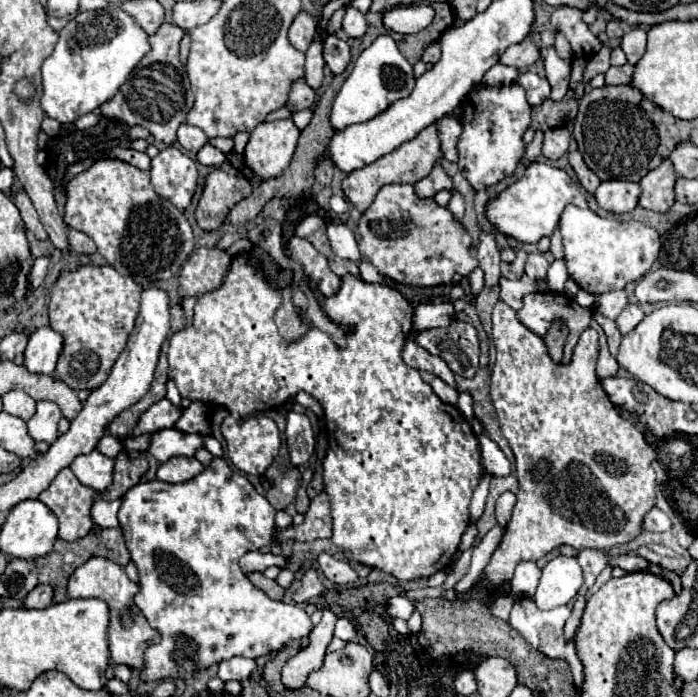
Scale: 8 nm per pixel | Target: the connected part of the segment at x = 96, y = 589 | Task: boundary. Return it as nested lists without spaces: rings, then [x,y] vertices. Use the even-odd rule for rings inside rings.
[[[92,557],[84,565],[80,565],[68,579],[68,597],[70,599],[98,597],[108,603],[108,607],[110,607],[108,641],[110,641],[112,661],[116,665],[128,665],[132,669],[142,669],[146,647],[158,643],[160,635],[146,623],[146,617],[142,615],[142,611],[138,611],[138,607],[134,607],[136,593],[138,593],[138,585],[128,579],[124,569],[118,563],[114,563],[110,559],[102,559],[102,557]]]

